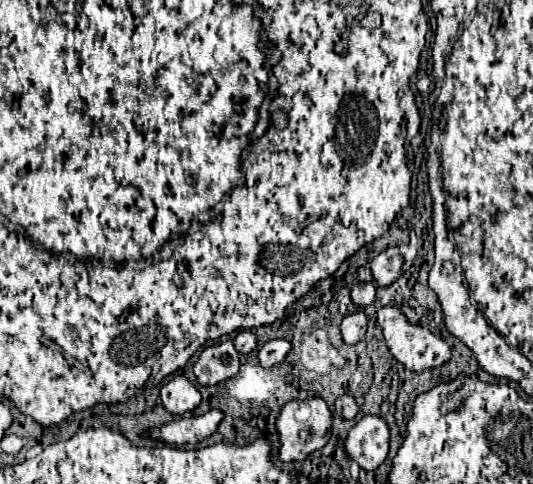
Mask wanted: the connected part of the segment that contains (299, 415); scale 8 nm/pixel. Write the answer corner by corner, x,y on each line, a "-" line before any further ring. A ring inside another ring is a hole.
308,398
308,400
292,400
288,402
276,422
274,422
278,436
280,436
280,452
278,458
282,462
294,462
294,460
304,460
306,456
310,456
312,452
320,450
326,446
326,436
330,432
332,426
332,412
328,408
328,404
322,398

